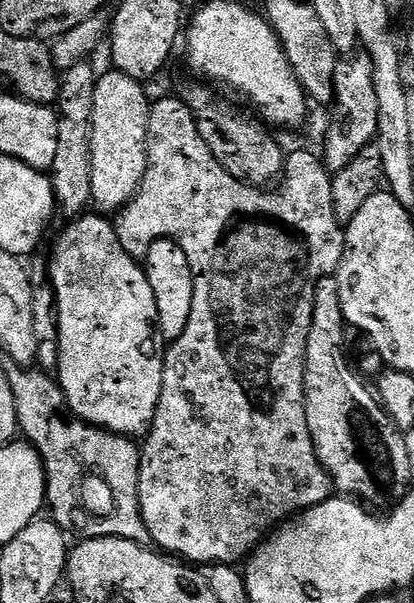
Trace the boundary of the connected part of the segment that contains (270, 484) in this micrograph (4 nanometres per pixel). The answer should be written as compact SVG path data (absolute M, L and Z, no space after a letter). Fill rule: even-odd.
M172 95L172 96L164 96L164 97L162 97L162 98L161 98L161 100L160 100L160 101L158 101L158 102L157 102L157 104L156 104L156 101L155 101L155 103L153 103L153 104L152 104L152 105L151 105L151 107L149 107L149 110L148 110L148 161L147 161L147 162L146 162L146 170L145 170L145 171L144 171L144 177L143 177L143 178L142 178L142 182L141 182L141 183L140 183L140 185L139 185L139 186L138 186L138 190L137 190L137 191L136 191L136 194L135 194L135 196L133 196L133 197L132 197L132 199L131 199L131 200L129 200L129 201L128 201L128 203L127 203L127 204L125 204L125 205L124 205L124 207L123 207L123 208L121 208L121 209L120 209L120 211L119 211L119 212L117 212L117 213L115 213L115 216L114 216L114 223L115 223L115 225L116 225L116 233L117 233L117 234L118 234L118 242L122 242L122 250L126 250L126 254L130 254L130 255L131 255L131 256L132 256L132 257L133 257L133 258L135 258L135 260L139 260L139 261L143 261L143 259L144 259L144 255L145 255L145 254L146 254L146 253L147 253L147 252L148 252L148 251L149 251L149 250L150 250L150 246L151 246L151 245L152 245L152 244L153 244L153 242L155 242L155 241L156 241L156 240L172 240L172 241L174 241L174 243L175 243L175 244L177 244L177 245L178 245L178 246L182 246L182 250L183 250L183 252L184 252L184 253L186 253L186 258L187 258L187 259L188 259L188 261L189 261L189 262L190 262L190 270L191 270L191 271L192 271L192 273L193 273L193 274L194 274L194 306L193 306L193 307L192 307L192 309L191 309L191 310L190 310L190 322L186 322L186 330L182 330L182 331L181 331L181 332L180 332L180 333L178 333L178 335L177 335L177 336L176 336L176 337L175 337L175 339L173 339L173 340L176 340L176 341L174 341L174 342L173 342L173 344L172 344L172 345L170 345L170 346L169 346L169 345L167 345L167 348L166 348L166 351L165 351L165 354L164 354L164 369L163 369L163 370L162 370L162 394L161 394L161 395L160 395L160 397L159 397L159 398L158 398L158 406L157 406L157 407L156 407L156 413L155 413L155 414L154 414L154 418L153 418L153 419L152 419L152 423L151 423L151 425L150 425L150 427L149 427L149 429L148 429L148 431L147 431L147 433L146 433L146 439L148 439L148 441L146 441L146 442L145 442L145 441L143 441L143 444L142 444L142 447L141 447L141 449L140 449L140 473L139 473L139 474L138 474L138 498L139 498L139 499L140 499L140 513L141 513L141 514L142 514L142 518L143 518L143 519L144 519L144 525L145 525L145 526L146 526L146 530L147 530L147 531L148 531L148 533L149 533L149 534L150 534L150 538L151 538L151 539L152 539L152 544L153 544L153 545L155 545L155 547L156 547L156 548L157 548L157 549L160 549L160 550L163 550L163 551L164 551L164 552L165 552L165 553L168 553L168 554L171 554L171 555L172 555L172 556L173 556L173 557L176 557L176 558L179 558L179 559L180 559L180 560L181 560L181 561L184 561L184 562L191 562L191 563L192 563L192 564L193 564L193 565L196 565L196 566L207 566L207 565L209 565L209 564L230 564L230 565L235 565L235 564L236 564L236 563L237 563L237 561L236 561L236 560L240 560L240 559L241 559L241 560L240 560L240 561L243 561L243 560L244 560L244 559L245 559L245 557L247 557L247 556L248 556L248 555L249 555L249 553L251 553L251 552L252 552L252 551L253 551L253 549L255 549L255 547L256 547L256 545L257 545L257 544L259 544L259 543L260 543L260 541L261 541L261 540L263 540L263 539L265 539L265 537L267 537L267 536L268 536L268 535L269 535L269 533L271 533L271 532L272 532L272 531L273 531L273 529L275 529L275 528L276 528L276 527L277 527L277 526L279 526L279 525L281 525L281 524L283 524L283 523L285 523L285 521L287 521L287 520L288 520L288 519L289 519L289 518L292 518L292 517L295 517L295 516L296 516L296 515L297 515L297 514L299 514L299 513L302 513L302 512L305 512L305 511L306 511L306 510L307 510L307 509L308 509L308 508L313 508L313 507L314 507L314 506L318 506L318 505L319 505L319 504L321 504L321 503L322 503L322 501L323 501L323 500L327 500L327 499L329 499L329 497L331 497L331 496L332 496L332 495L333 495L333 492L334 492L334 485L333 485L333 483L332 483L332 479L330 479L330 478L329 478L329 477L328 477L328 472L327 472L327 471L326 471L326 470L325 470L325 468L324 468L324 467L322 467L322 465L321 465L321 464L320 464L320 460L319 460L319 459L318 459L318 457L317 457L317 456L316 456L316 447L315 447L315 446L314 446L314 442L313 442L313 441L312 441L312 439L311 439L311 438L310 438L310 426L309 426L309 425L308 425L308 423L307 423L307 422L306 422L306 406L305 406L305 405L304 405L304 363L305 363L305 362L306 362L306 342L307 342L307 341L308 341L308 335L309 335L309 334L310 334L310 322L311 322L311 321L312 321L312 315L313 315L313 314L314 314L314 290L315 290L315 289L316 289L316 287L317 287L317 286L318 286L318 282L319 282L319 281L320 281L320 280L321 280L321 279L322 279L322 278L326 278L326 277L327 277L327 276L330 276L330 275L333 275L333 273L335 273L335 271L336 271L336 269L337 269L337 268L339 268L339 266L340 266L340 263L341 263L341 262L342 262L342 258L343 258L343 257L344 257L344 234L345 234L345 229L344 229L344 228L343 228L343 227L341 227L341 224L340 224L340 223L339 223L339 222L338 222L338 219L336 219L336 217L335 217L335 216L334 216L334 205L333 205L333 199L332 199L332 198L331 198L331 186L332 186L332 180L333 180L333 173L331 173L331 172L329 172L329 171L328 171L328 169L327 169L327 168L325 168L325 166L324 166L324 161L323 161L323 159L321 159L321 157L320 157L320 156L319 156L319 155L317 155L317 153L316 153L316 156L315 156L315 154L314 154L314 153L312 153L312 152L291 152L291 151L289 151L289 152L288 152L288 153L287 153L287 156L286 156L286 159L285 159L285 162L284 162L284 171L283 171L283 173L282 173L282 179L281 179L281 180L280 180L280 181L279 181L279 183L277 183L277 184L276 184L276 185L275 185L275 188L276 188L276 187L277 187L277 188L276 188L276 192L268 192L268 191L272 191L272 190L265 190L265 189L264 189L264 188L263 188L263 187L260 187L260 186L253 186L253 185L251 185L251 184L244 184L244 183L243 183L243 182L242 182L242 181L241 181L241 180L239 180L239 179L238 179L238 178L234 178L234 177L233 177L233 176L231 176L231 174L229 174L229 172L227 172L227 171L226 171L226 169L225 169L225 168L224 168L224 167L222 167L222 165L220 165L220 163L219 163L219 162L218 162L218 161L216 161L216 159L215 159L215 158L214 158L214 154L210 154L210 150L209 150L209 149L208 149L208 147L207 147L207 146L206 146L206 142L202 142L202 134L201 134L201 133L200 133L200 131L199 131L199 130L198 130L198 126L197 126L197 125L196 125L196 117L195 117L195 115L194 115L194 114L193 114L193 112L192 112L192 111L190 111L190 109L189 109L189 108L188 108L188 105L187 105L187 104L185 104L185 103L184 103L184 101L183 101L183 100L181 100L181 99L179 99L179 98L177 98L177 97L176 97L176 96L175 96L175 95Z

